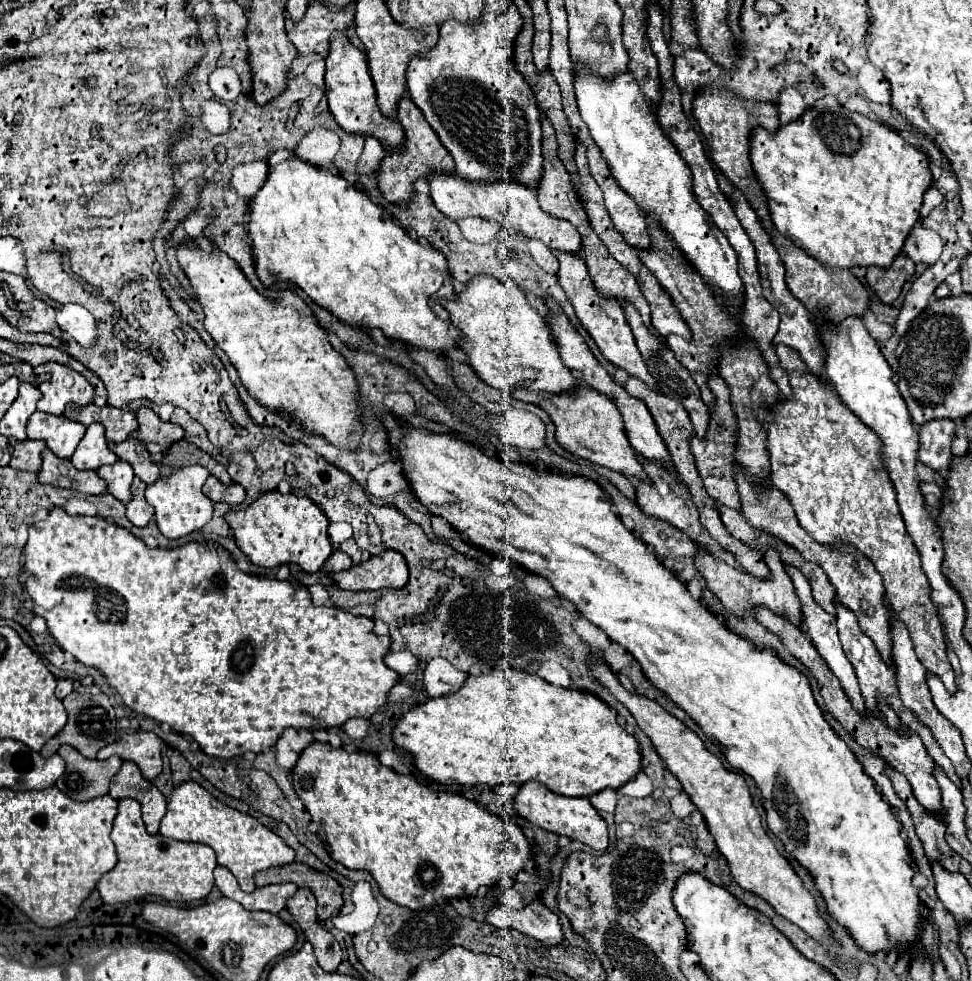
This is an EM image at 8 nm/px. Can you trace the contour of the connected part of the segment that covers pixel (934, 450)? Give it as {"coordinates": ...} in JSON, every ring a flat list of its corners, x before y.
{"coordinates":[[929,420,919,426,919,460,939,474,951,466,951,442,955,438,953,420]]}

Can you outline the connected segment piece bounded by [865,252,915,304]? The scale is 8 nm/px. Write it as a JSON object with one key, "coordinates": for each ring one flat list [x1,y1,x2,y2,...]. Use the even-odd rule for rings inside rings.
{"coordinates":[[903,252,895,258,895,262,891,264,891,268,879,268,879,266,871,266,867,268,867,284,869,288,879,296,879,300,883,304,893,304,899,294,903,284,915,274,915,262,905,256]]}

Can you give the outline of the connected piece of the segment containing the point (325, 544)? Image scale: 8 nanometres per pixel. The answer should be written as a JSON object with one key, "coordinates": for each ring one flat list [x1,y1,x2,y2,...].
{"coordinates":[[267,492,243,512,227,512,227,524,233,528,235,542,239,550,255,564,263,568,277,568,281,564,299,564,305,572,317,572,323,562,333,554,333,546,327,534,327,518,325,514,307,498,299,498,295,494,279,494]]}

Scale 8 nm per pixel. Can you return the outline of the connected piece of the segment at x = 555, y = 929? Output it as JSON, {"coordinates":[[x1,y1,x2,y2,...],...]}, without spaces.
{"coordinates":[[539,900,527,904,519,912,513,912,501,904,495,904,493,910,487,914,487,922,493,924,495,928,509,928,509,930,527,934,545,946,563,944,563,930,557,914,553,914]]}

